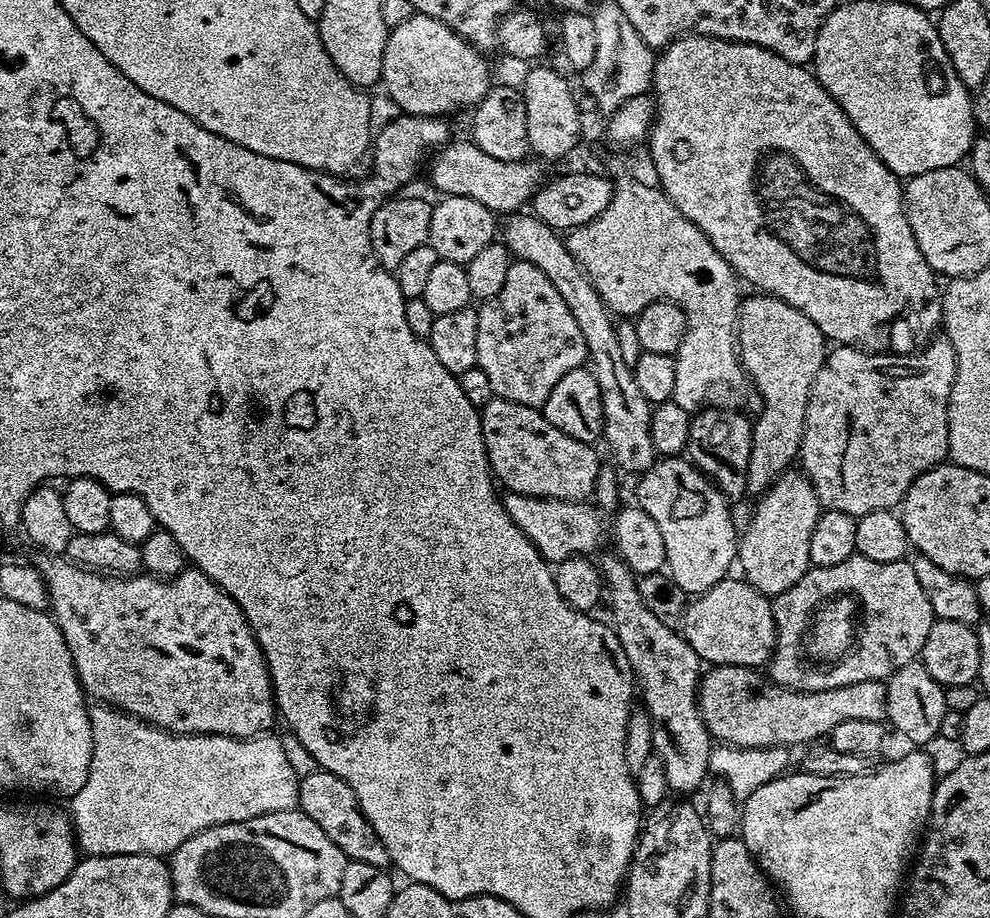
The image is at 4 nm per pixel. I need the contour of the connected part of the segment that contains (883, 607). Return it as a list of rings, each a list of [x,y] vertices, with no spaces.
[[[853,554],[850,558],[846,558],[846,562],[838,562],[838,566],[809,567],[808,572],[802,574],[802,578],[798,578],[798,582],[794,582],[794,586],[790,586],[790,590],[782,590],[782,594],[771,597],[774,626],[776,627],[776,645],[772,647],[772,657],[768,659],[766,665],[766,676],[773,684],[779,688],[788,688],[791,692],[821,692],[862,682],[856,678],[866,676],[864,668],[860,670],[860,666],[864,666],[864,658],[856,660],[846,654],[835,662],[821,664],[809,662],[806,659],[806,637],[812,623],[812,617],[815,616],[816,609],[820,605],[825,604],[828,600],[833,600],[836,596],[854,597],[859,611],[862,613],[858,620],[858,631],[850,650],[858,650],[857,644],[904,646],[904,661],[906,663],[915,661],[923,653],[926,646],[926,634],[930,634],[930,626],[934,622],[934,617],[930,601],[927,600],[926,593],[918,582],[918,574],[914,574],[912,563],[907,559],[898,562],[870,562],[870,558]]]

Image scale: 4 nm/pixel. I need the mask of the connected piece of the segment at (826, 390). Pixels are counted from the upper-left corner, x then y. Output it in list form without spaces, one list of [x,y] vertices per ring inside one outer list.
[[[936,338],[927,345],[928,364],[884,364],[885,357],[873,354],[868,350],[861,350],[856,346],[836,346],[827,353],[822,370],[818,370],[818,378],[814,378],[814,386],[810,390],[810,402],[806,406],[806,422],[804,423],[804,437],[800,443],[799,463],[809,482],[814,486],[816,497],[820,499],[820,507],[824,510],[838,510],[842,514],[862,517],[874,510],[895,509],[903,501],[908,487],[926,470],[945,463],[948,456],[948,403],[950,390],[954,386],[956,377],[956,355],[954,346],[946,338]]]

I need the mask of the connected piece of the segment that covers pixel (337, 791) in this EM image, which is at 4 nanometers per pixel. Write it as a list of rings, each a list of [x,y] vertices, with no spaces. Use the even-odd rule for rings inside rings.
[[[323,770],[315,771],[309,776],[301,775],[299,777],[299,811],[314,818],[314,822],[318,822],[318,826],[322,826],[326,838],[330,838],[330,842],[334,842],[334,846],[341,848],[349,860],[370,862],[370,866],[387,869],[390,861],[386,846],[382,846],[382,838],[378,838],[374,826],[370,826],[370,822],[364,817],[354,790],[350,790],[350,786],[346,786],[346,782],[334,774]]]

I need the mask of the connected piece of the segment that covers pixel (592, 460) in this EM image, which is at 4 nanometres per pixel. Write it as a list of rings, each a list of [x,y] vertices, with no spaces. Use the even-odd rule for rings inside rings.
[[[493,398],[491,402],[484,408],[479,409],[480,425],[482,426],[482,434],[484,435],[484,445],[486,446],[486,454],[488,455],[488,465],[492,467],[492,475],[497,481],[509,492],[517,492],[518,494],[526,494],[527,496],[536,496],[540,500],[574,500],[577,502],[584,502],[595,493],[596,479],[602,467],[602,461],[596,457],[596,448],[591,444],[582,442],[578,438],[570,438],[570,434],[562,434],[562,430],[555,428],[552,423],[544,417],[543,411],[535,408],[527,408],[521,404],[515,404],[509,400],[501,400]]]

